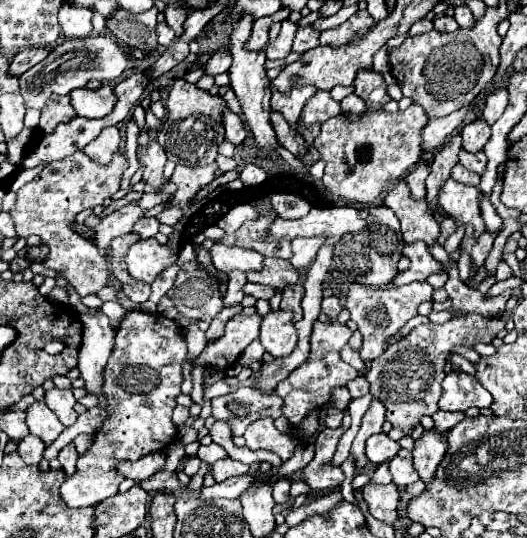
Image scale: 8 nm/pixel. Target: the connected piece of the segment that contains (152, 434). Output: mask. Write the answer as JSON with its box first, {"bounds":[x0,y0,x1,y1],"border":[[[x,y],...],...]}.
{"bounds":[60,311,188,507],"border":[[[128,311],[116,331],[116,345],[108,359],[104,371],[104,395],[108,399],[108,419],[102,429],[94,435],[92,447],[78,457],[76,473],[66,477],[60,487],[60,495],[68,507],[94,507],[96,503],[118,493],[118,483],[112,483],[112,475],[116,473],[116,461],[130,459],[136,461],[142,455],[160,451],[176,441],[178,429],[172,427],[172,411],[176,407],[176,397],[180,395],[180,385],[184,381],[182,365],[188,357],[188,341],[184,337],[178,321],[164,317],[162,313],[144,313],[144,311]]]}

